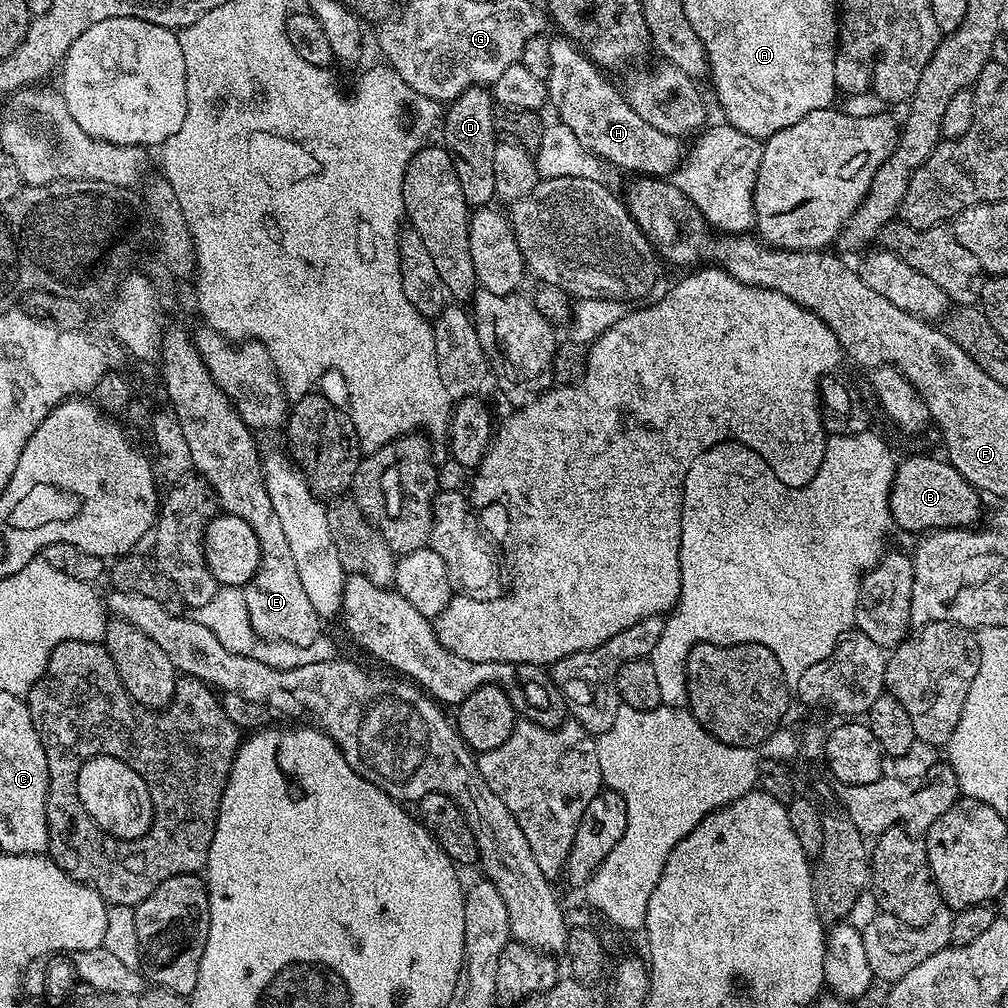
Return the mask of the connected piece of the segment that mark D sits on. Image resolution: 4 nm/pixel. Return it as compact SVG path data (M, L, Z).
M484 86L468 88L458 99L451 101L447 108L448 113L444 116L442 144L452 156L465 201L472 210L491 205L497 199L494 182L494 150L498 143L497 109L494 107L492 93Z

